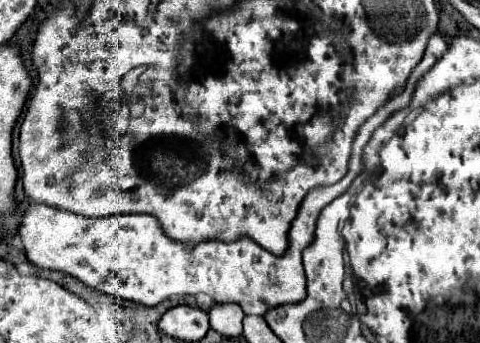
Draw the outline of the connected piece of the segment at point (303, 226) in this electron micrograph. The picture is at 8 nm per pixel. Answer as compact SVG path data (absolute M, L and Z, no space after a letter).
M434 33L430 35L428 39L428 47L426 47L426 53L422 57L422 61L414 67L414 71L410 73L404 89L396 95L392 95L372 117L368 117L368 121L364 121L364 125L356 131L356 137L352 141L352 155L350 155L350 161L348 161L348 173L334 185L324 185L324 187L314 187L306 197L304 201L300 203L300 209L298 209L298 215L296 219L292 221L292 227L288 231L288 249L282 257L278 255L272 255L270 251L262 249L258 243L254 243L250 237L240 237L238 241L232 241L232 243L224 243L224 241L218 241L218 239L212 239L212 241L202 241L198 243L196 247L192 247L188 251L186 245L182 245L180 241L174 241L170 239L162 227L160 227L160 221L152 215L146 215L146 213L134 213L134 215L108 215L108 217L100 217L100 219L94 219L94 217L84 217L84 215L76 215L76 213L70 213L70 211L62 211L62 209L56 209L56 207L50 207L50 205L44 205L44 203L30 203L30 207L24 211L22 215L22 223L20 223L20 237L22 237L22 243L24 243L24 249L26 249L26 257L42 267L42 269L56 269L56 271L62 271L62 273L68 273L76 279L80 279L84 285L96 289L96 291L102 291L102 293L110 293L110 295L116 295L116 297L122 297L122 299L128 299L128 301L134 301L134 303L140 303L140 305L158 305L162 303L164 299L172 297L172 295L198 295L198 293L206 293L210 295L216 303L238 303L242 307L242 311L246 315L264 315L270 307L276 307L280 303L296 303L296 301L302 301L306 297L306 275L304 275L304 269L302 269L302 251L304 251L304 245L308 245L308 241L312 241L312 233L316 229L316 221L320 217L320 211L324 209L324 205L328 205L330 201L334 201L340 193L344 193L344 189L348 189L348 185L352 183L352 179L362 171L362 149L364 145L368 143L372 131L382 125L394 111L398 109L404 109L410 99L412 99L412 89L414 85L418 83L418 79L444 55L444 51L448 49L446 41Z

